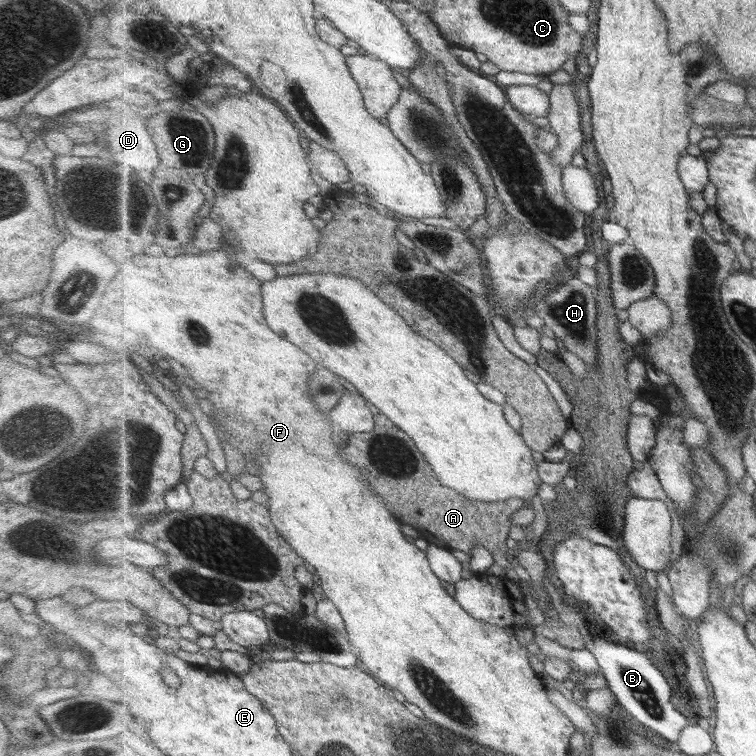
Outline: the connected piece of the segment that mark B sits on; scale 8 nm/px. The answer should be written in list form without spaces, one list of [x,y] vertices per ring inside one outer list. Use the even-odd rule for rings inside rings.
[[[581,625],[578,628],[583,636],[585,647],[597,659],[599,668],[608,679],[609,688],[616,694],[618,704],[623,706],[633,718],[637,718],[643,726],[649,726],[662,738],[667,738],[669,744],[677,743],[685,730],[685,717],[671,702],[671,686],[663,672],[644,652],[631,648],[628,644],[622,645],[598,636],[589,630],[589,626]]]

